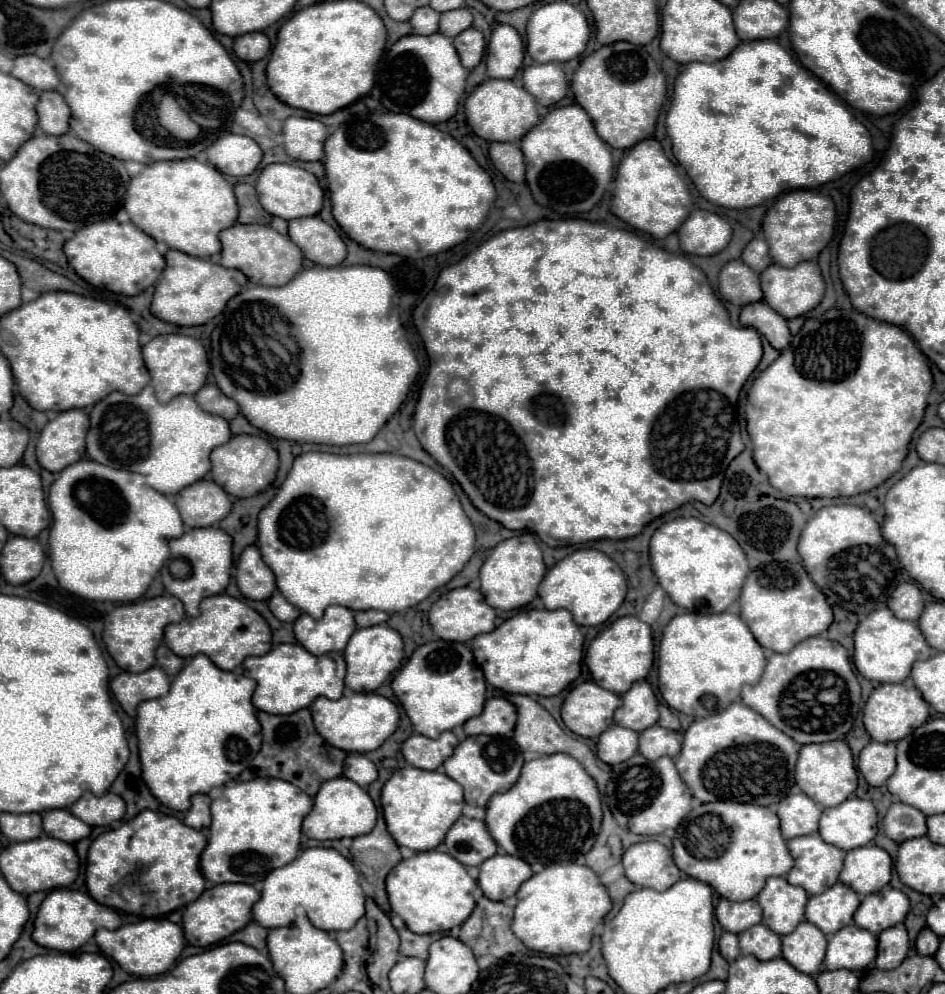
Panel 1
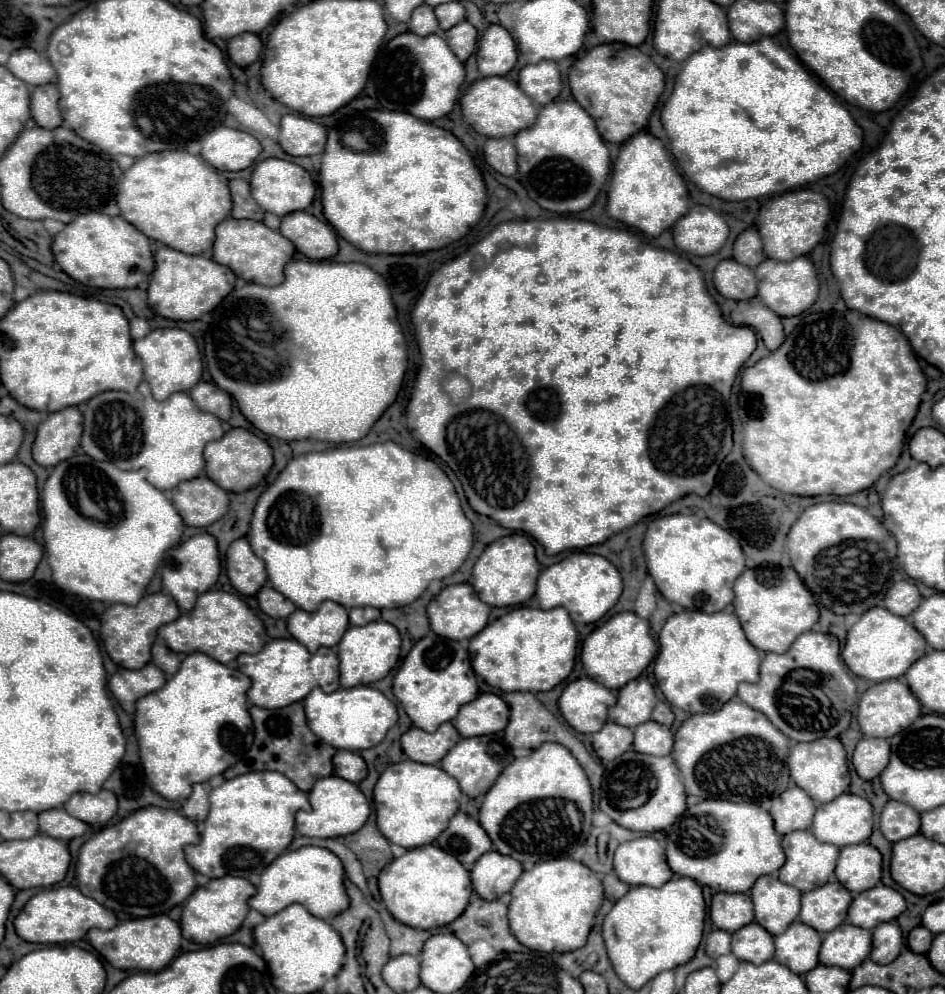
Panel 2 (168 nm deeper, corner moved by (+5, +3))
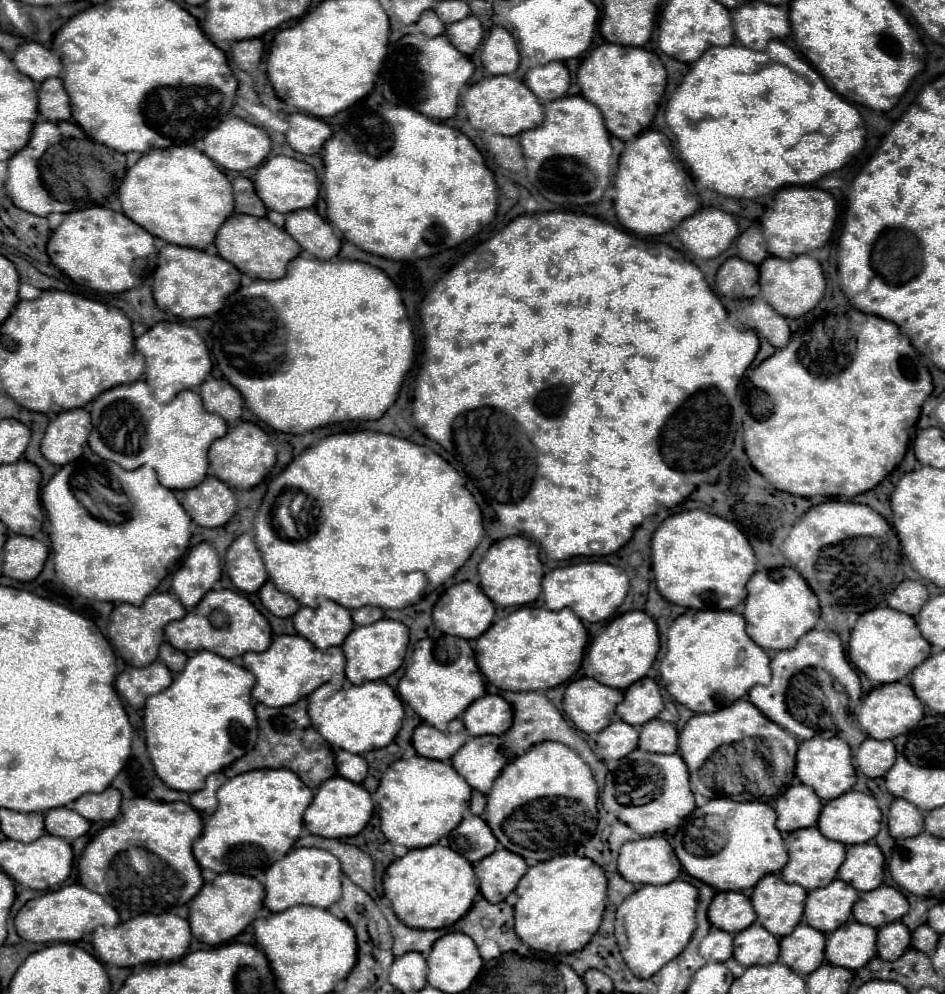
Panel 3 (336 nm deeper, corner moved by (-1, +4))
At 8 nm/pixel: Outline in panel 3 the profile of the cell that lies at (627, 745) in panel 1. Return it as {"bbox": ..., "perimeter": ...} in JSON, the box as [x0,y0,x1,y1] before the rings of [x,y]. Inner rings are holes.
{"bbox":[597,721,639,759],"perimeter":[[[625,721],[609,723],[603,731],[599,731],[599,737],[597,737],[597,743],[603,755],[611,759],[627,757],[637,747],[637,741],[639,741],[637,729]]]}

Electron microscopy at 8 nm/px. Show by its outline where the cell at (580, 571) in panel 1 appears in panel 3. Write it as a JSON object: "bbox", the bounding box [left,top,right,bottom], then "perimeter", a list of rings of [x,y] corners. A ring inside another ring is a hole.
{"bbox":[543,561,629,621],"perimeter":[[[581,561],[575,565],[555,567],[543,577],[543,597],[549,609],[573,609],[585,621],[603,621],[607,619],[625,599],[629,591],[629,577],[623,569],[601,563],[601,561]]]}

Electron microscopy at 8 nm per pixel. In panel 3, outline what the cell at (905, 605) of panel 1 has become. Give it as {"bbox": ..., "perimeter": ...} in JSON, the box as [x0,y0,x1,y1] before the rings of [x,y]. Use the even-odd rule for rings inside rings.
{"bbox":[887,579,927,615],"perimeter":[[[903,579],[899,587],[893,591],[893,595],[887,599],[889,607],[907,615],[917,615],[925,601],[927,601],[927,587],[911,579]]]}

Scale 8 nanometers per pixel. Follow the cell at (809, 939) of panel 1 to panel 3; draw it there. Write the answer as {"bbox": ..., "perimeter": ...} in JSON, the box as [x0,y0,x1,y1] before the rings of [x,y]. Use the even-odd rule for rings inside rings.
{"bbox":[781,923,825,975],"perimeter":[[[799,923],[793,933],[781,937],[781,961],[801,975],[817,969],[825,959],[825,933],[807,923]]]}

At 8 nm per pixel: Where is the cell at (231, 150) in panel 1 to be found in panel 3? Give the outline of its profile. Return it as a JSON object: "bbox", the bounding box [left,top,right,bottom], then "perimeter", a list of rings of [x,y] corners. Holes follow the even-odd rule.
{"bbox":[205,117,271,171],"perimeter":[[[237,117],[225,119],[219,127],[211,129],[205,137],[205,155],[211,157],[217,167],[229,169],[229,171],[245,171],[261,165],[269,149],[271,149],[271,139],[265,135],[265,131]]]}

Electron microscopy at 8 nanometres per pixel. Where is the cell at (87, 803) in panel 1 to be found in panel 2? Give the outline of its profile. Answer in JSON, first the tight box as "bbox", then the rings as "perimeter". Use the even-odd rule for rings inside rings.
{"bbox":[65,790,117,824],"perimeter":[[[109,790],[97,794],[75,794],[65,804],[65,810],[87,824],[105,824],[117,812],[117,796]]]}

